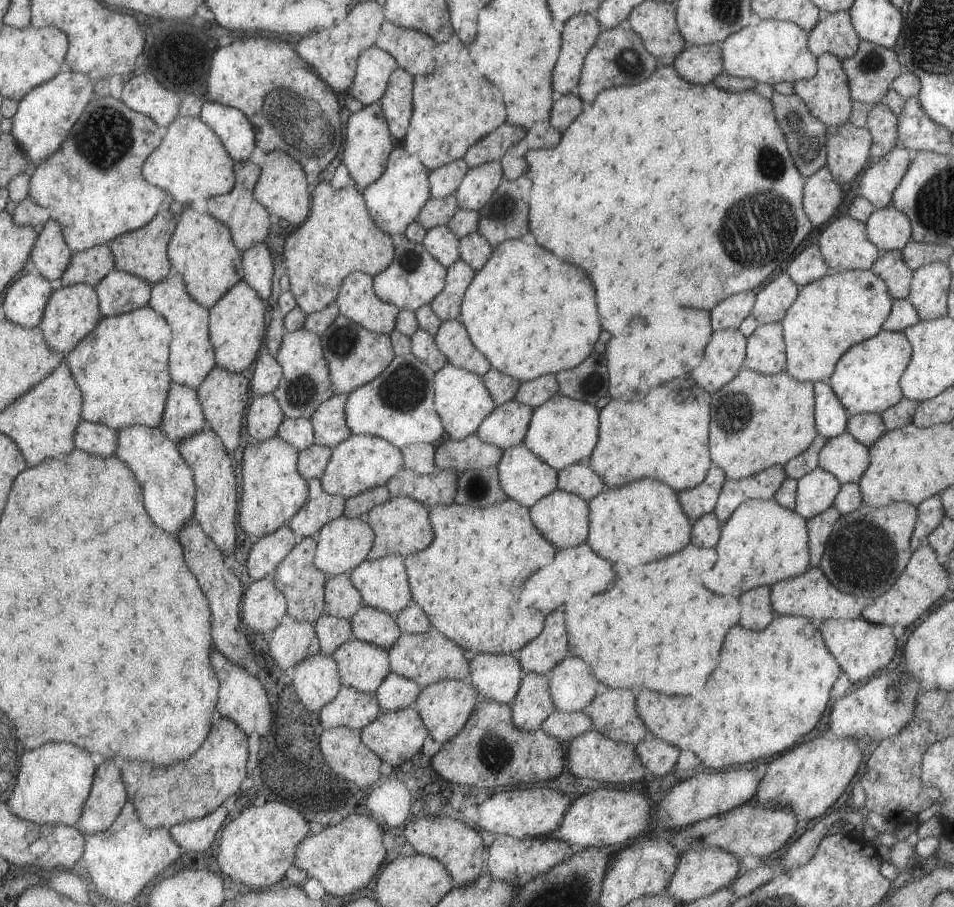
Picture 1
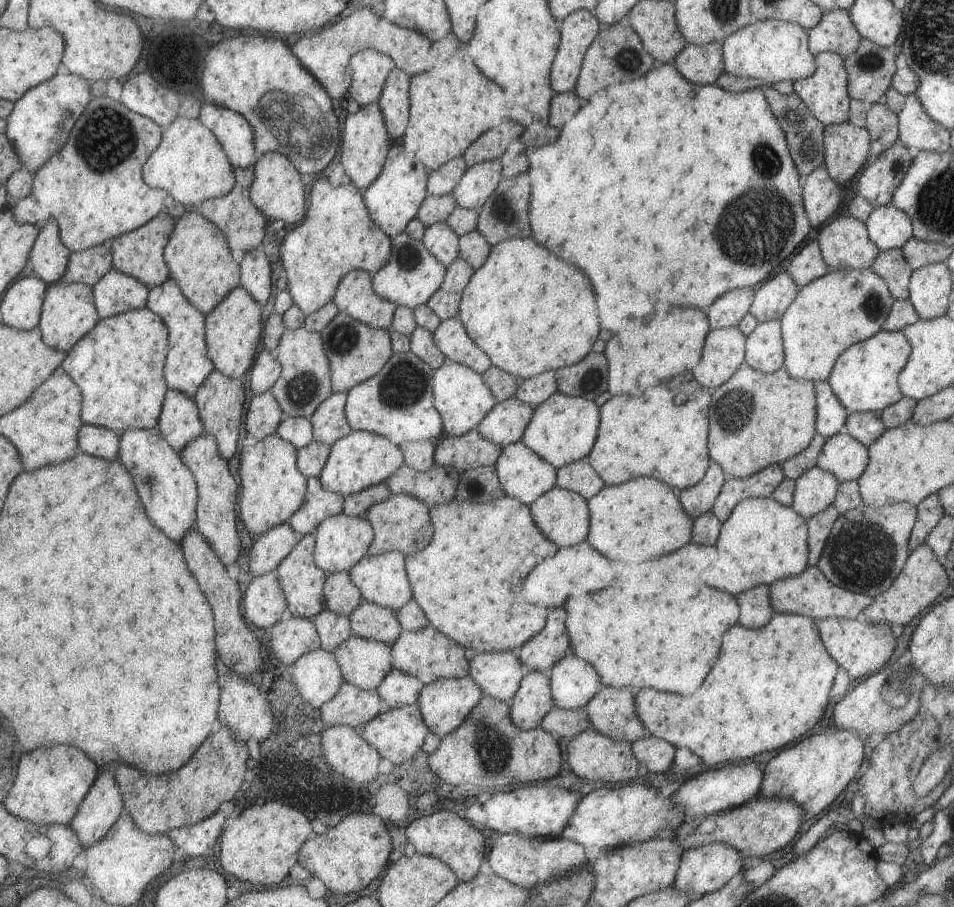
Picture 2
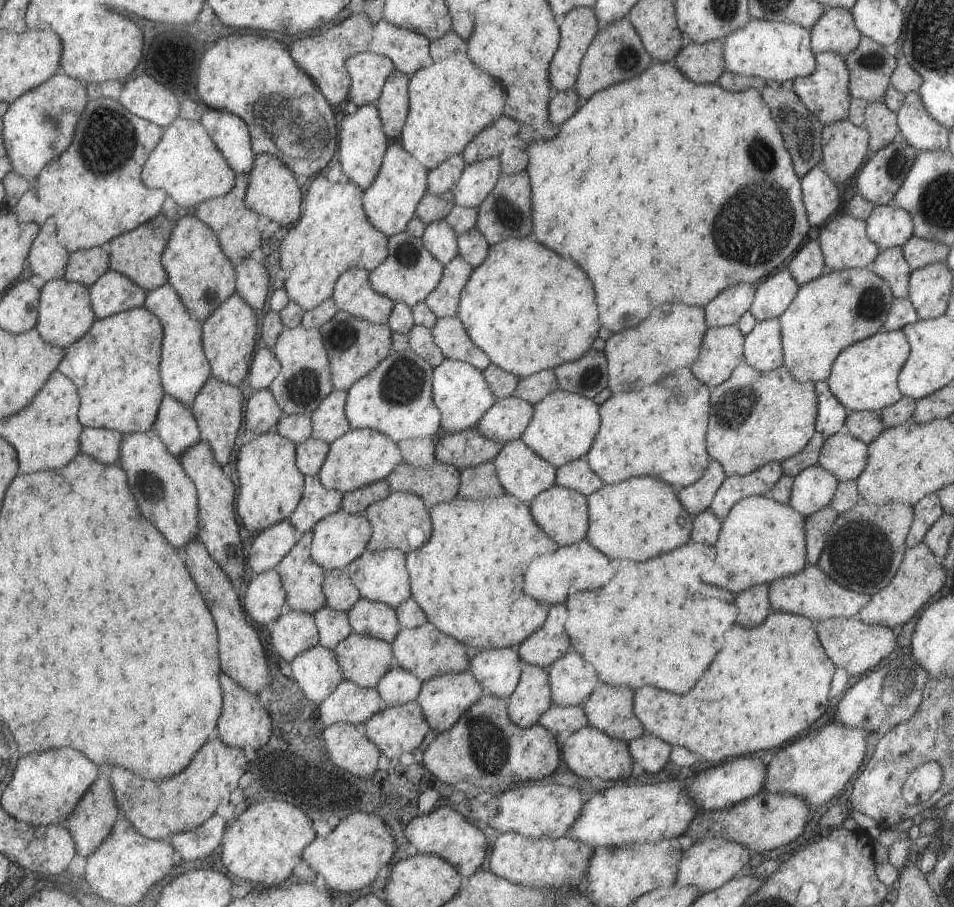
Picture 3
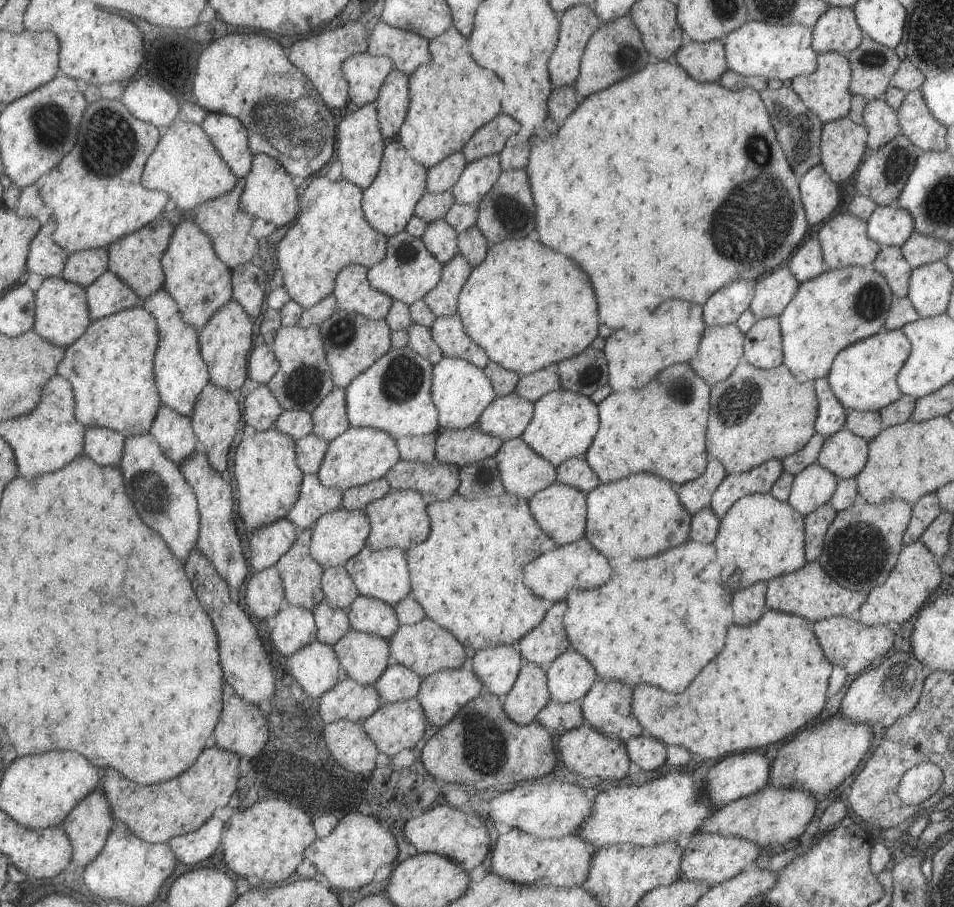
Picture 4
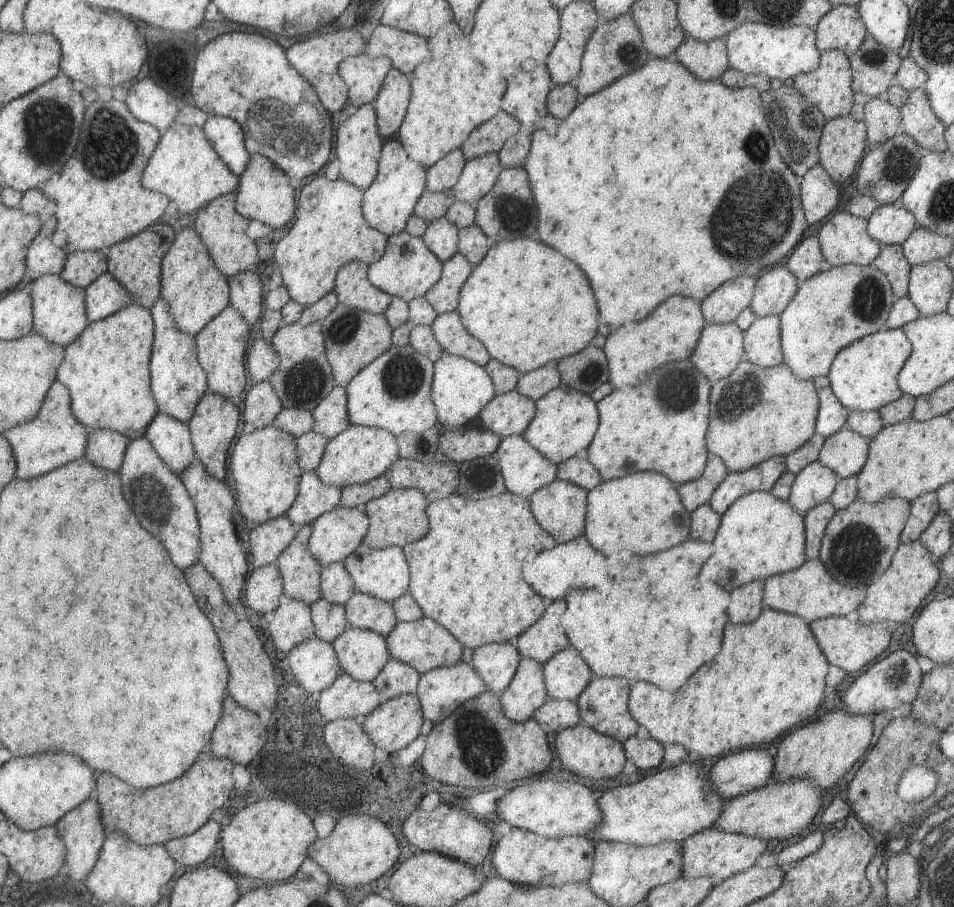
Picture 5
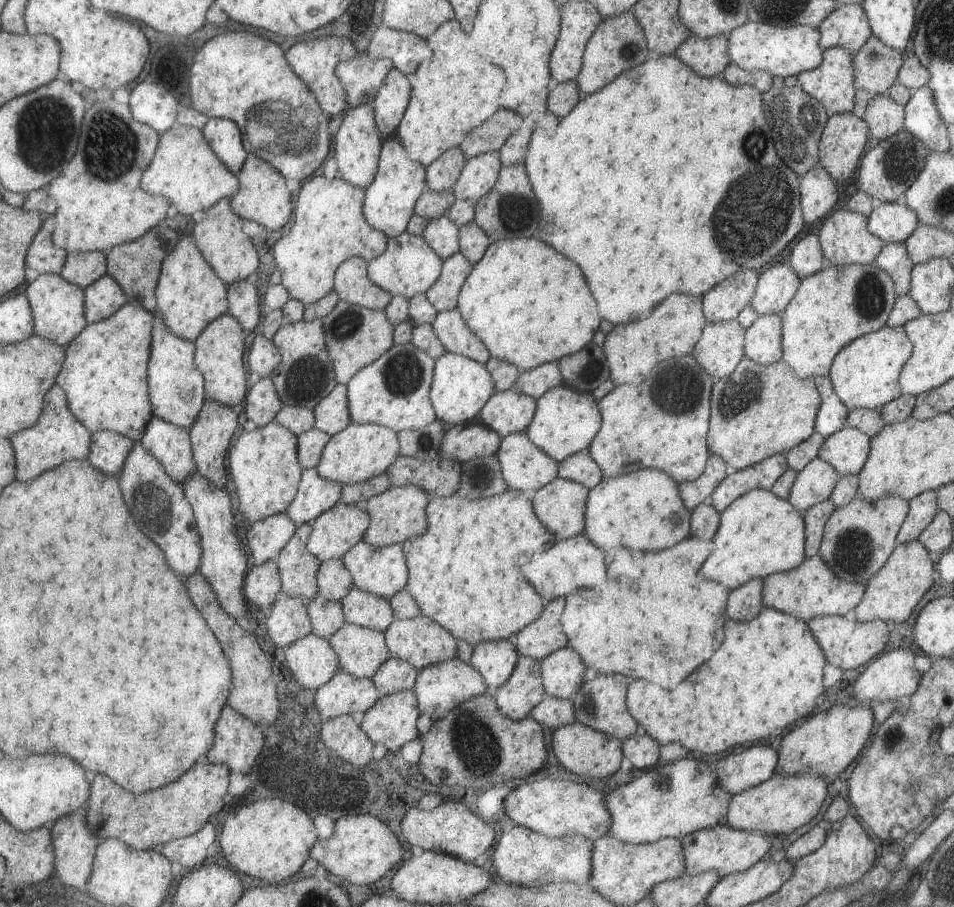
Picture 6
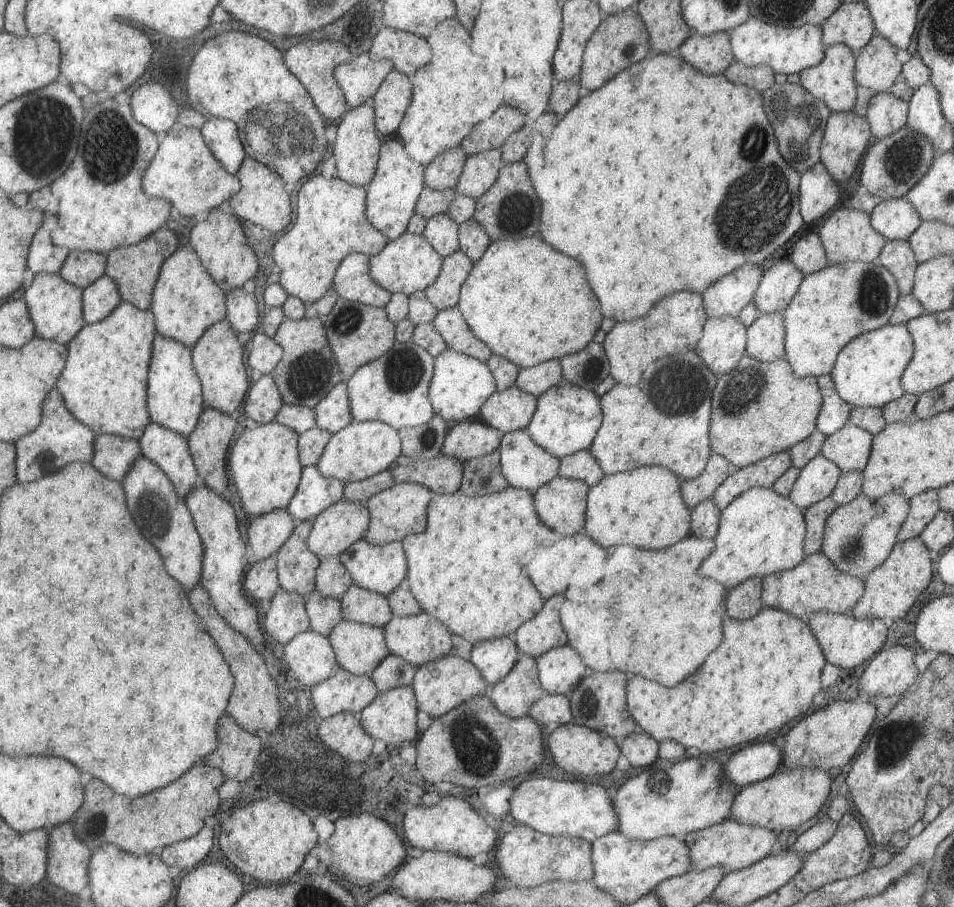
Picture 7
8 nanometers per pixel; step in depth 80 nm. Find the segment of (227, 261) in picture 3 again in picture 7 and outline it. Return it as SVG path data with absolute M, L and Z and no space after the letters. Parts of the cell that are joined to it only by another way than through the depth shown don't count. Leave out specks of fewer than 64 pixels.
M189 240L165 260L153 295L158 332L194 348L210 326L228 318L228 294L213 278Z

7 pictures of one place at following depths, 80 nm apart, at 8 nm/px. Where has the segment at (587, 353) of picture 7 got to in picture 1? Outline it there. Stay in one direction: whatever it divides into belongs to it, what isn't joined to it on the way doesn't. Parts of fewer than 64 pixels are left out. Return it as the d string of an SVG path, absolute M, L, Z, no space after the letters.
M593 352L577 366L554 374L558 394L594 405L608 394L608 372L603 354Z

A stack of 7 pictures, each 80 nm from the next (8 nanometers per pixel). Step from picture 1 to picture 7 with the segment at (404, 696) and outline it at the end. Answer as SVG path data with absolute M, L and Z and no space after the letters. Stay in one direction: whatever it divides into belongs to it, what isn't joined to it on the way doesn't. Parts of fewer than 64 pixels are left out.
M387 655L371 672L370 677L376 689L386 691L412 684L416 666L395 655Z

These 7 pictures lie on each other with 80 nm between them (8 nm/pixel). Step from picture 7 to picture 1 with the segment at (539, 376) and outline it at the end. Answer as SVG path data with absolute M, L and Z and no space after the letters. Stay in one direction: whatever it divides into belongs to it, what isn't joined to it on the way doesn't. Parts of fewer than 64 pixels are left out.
M549 373L530 381L521 382L514 399L534 408L541 406L555 394L558 394L556 376Z

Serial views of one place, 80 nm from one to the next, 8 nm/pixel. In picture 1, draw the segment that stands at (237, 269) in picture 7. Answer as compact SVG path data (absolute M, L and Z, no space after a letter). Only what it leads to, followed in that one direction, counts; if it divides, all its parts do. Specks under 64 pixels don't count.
M253 161L236 162L236 185L231 192L207 200L208 212L232 230L236 245L244 252L250 246L263 243L269 234L269 214L267 209L254 197L253 190L260 178L260 167Z

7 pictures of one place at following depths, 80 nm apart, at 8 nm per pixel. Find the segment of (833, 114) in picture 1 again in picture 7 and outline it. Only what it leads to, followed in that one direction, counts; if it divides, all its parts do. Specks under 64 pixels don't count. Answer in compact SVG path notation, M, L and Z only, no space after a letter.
M843 44L824 47L824 55L817 66L812 66L798 72L799 84L817 100L823 101L833 112L851 111L856 101L856 84L854 81L854 57L850 48Z

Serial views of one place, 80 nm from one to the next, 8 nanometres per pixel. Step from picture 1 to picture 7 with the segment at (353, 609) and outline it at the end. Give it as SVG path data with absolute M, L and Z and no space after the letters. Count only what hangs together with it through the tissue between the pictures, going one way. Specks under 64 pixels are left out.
M337 555L320 558L314 578L315 590L321 596L340 599L353 584L347 569Z

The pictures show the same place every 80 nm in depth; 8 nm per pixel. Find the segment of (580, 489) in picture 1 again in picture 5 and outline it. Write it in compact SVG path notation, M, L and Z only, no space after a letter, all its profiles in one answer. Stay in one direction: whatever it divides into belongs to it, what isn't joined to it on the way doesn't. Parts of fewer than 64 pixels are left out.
M584 454L569 457L556 465L556 478L590 491L602 480Z

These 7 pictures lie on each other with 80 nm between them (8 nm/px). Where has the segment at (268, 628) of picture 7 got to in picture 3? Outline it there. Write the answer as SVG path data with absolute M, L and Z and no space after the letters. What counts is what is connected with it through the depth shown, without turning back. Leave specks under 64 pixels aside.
M287 610L269 629L271 646L288 663L318 643L314 616L306 612Z

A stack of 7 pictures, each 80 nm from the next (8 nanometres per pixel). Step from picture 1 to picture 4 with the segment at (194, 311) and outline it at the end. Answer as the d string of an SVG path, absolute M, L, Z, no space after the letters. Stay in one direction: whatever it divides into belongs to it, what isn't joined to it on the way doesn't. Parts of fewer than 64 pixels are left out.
M167 289L147 297L141 306L150 310L160 327L160 345L156 354L156 381L163 405L170 406L182 415L192 417L200 394L212 380L209 365L205 362L200 343L200 330L185 322L179 303Z

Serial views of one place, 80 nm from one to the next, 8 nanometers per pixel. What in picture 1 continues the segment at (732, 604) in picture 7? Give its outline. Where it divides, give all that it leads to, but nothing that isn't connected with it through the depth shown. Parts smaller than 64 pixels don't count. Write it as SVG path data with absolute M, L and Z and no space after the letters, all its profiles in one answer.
M770 586L752 588L738 596L739 626L749 630L763 630L775 616L770 605Z

